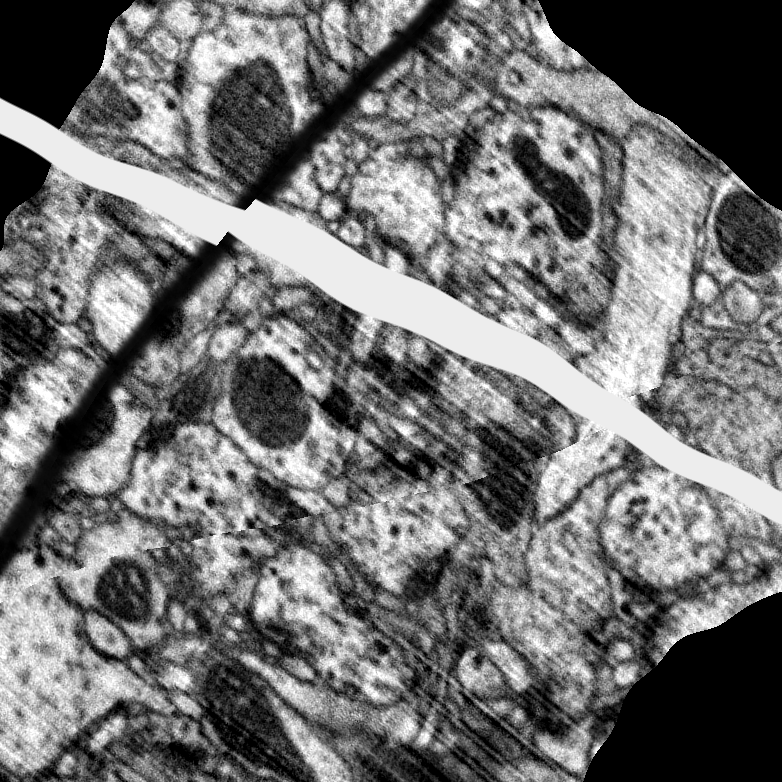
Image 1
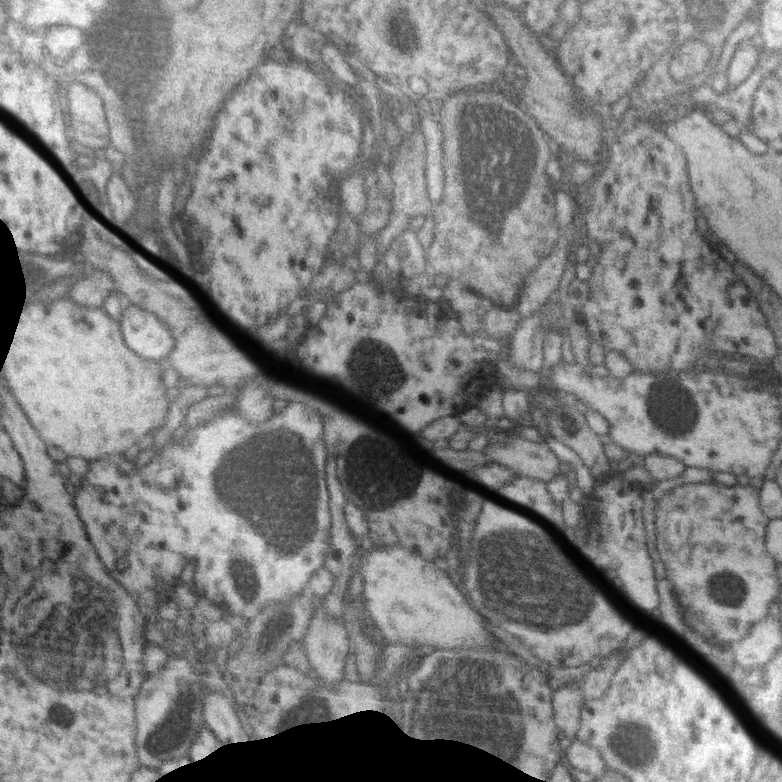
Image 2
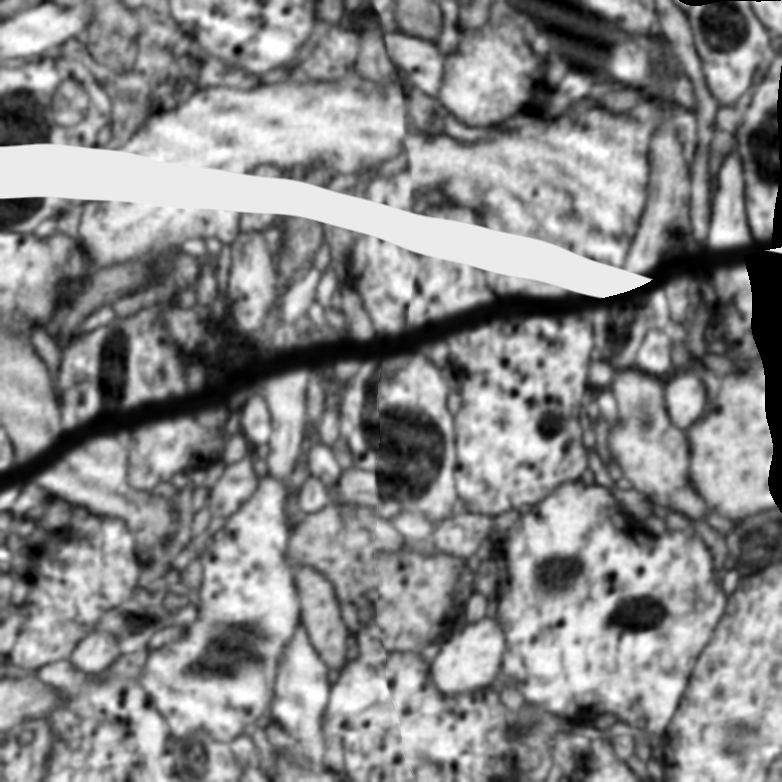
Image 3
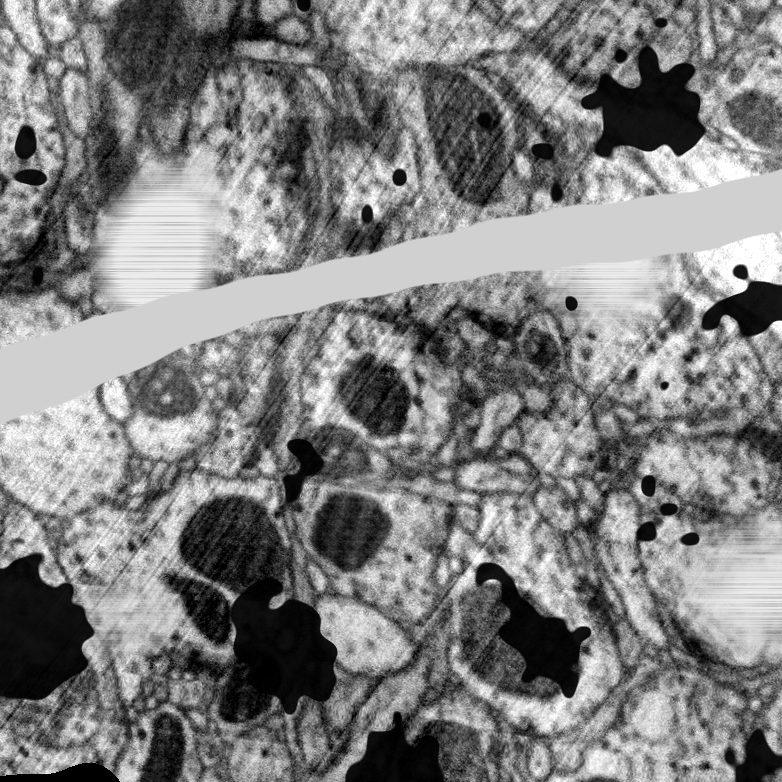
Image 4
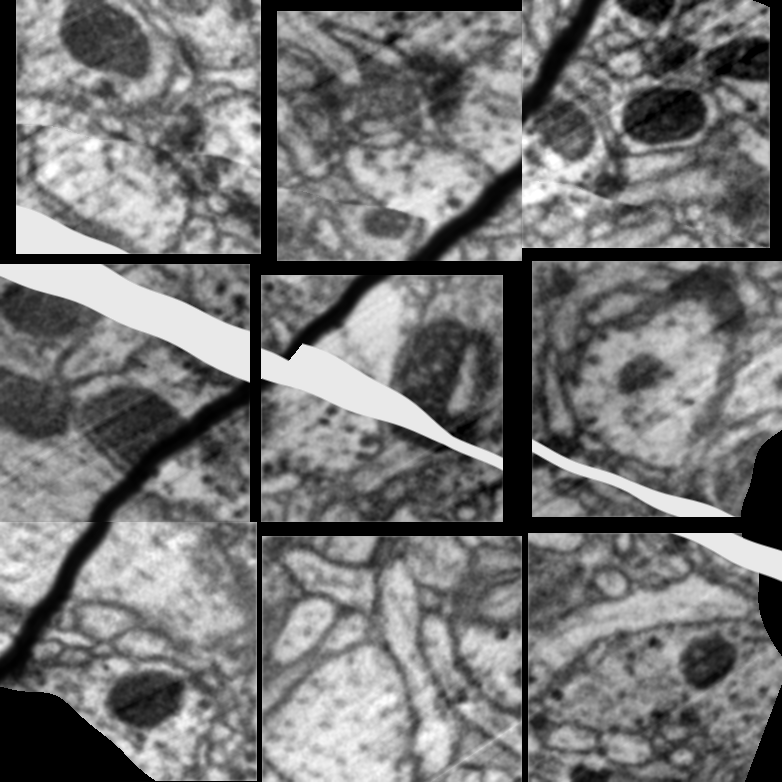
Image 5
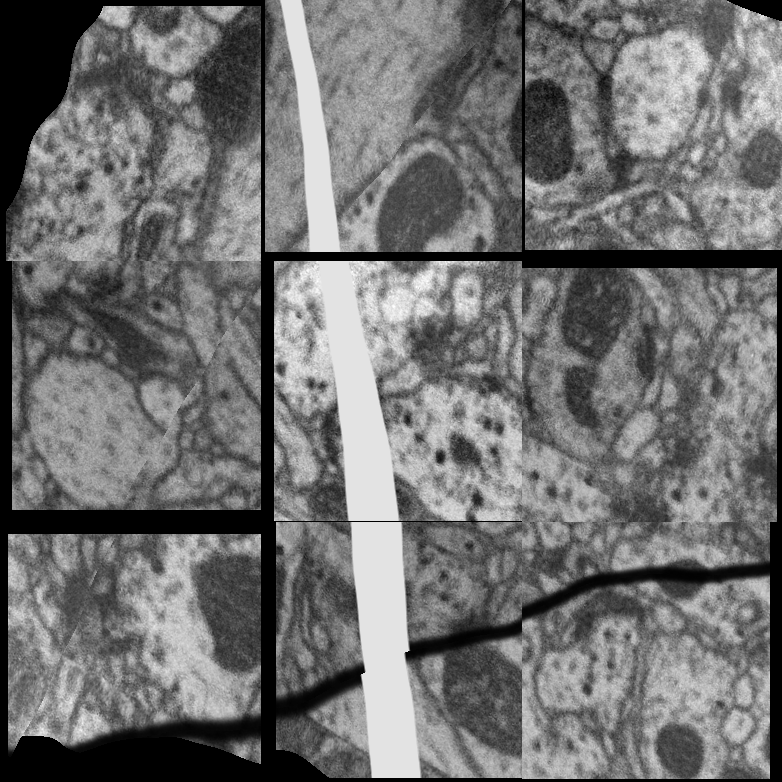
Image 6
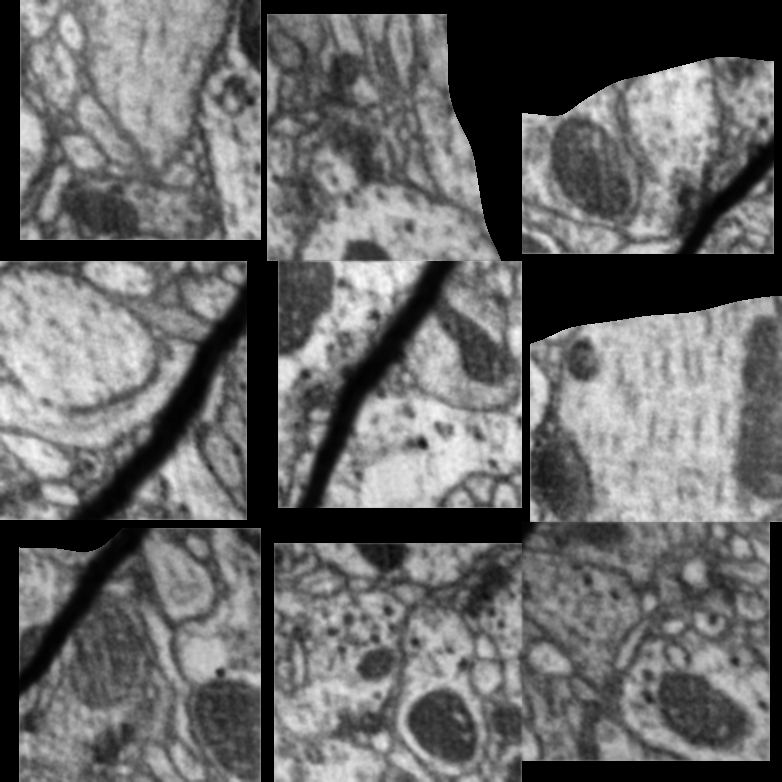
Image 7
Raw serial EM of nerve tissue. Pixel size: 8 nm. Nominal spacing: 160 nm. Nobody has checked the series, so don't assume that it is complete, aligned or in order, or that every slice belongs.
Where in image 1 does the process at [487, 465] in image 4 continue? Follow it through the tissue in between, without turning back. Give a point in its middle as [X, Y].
[243, 296]

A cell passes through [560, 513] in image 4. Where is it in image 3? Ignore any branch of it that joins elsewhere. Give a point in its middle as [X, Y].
[238, 483]

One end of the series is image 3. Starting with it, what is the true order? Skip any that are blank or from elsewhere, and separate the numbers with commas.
3, 1, 4, 2, 6, 7, 5

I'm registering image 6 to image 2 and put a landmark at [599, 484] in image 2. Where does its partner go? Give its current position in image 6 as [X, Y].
[593, 610]

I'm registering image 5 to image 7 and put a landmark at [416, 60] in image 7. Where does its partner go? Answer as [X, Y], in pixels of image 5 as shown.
[345, 18]

